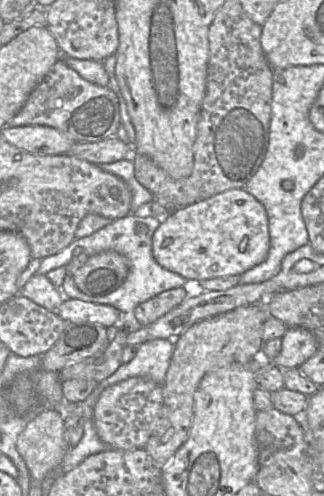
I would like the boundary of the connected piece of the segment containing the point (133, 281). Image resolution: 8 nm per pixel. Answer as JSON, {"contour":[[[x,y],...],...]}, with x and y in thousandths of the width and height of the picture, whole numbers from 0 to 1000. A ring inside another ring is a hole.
{"contour":[[[401,429],[383,438],[349,444],[343,450],[275,476],[244,482],[231,480],[185,508],[133,520],[127,524],[123,538],[108,552],[139,554],[160,542],[207,536],[222,524],[225,504],[238,498],[253,498],[272,516],[302,512],[327,504],[358,506],[395,522],[401,528],[401,544],[386,567],[355,587],[318,599],[265,595],[241,583],[219,552],[207,552],[201,556],[191,579],[204,593],[222,603],[349,617],[380,635],[380,639],[401,639],[414,623],[429,613],[485,597],[506,587],[552,579],[568,579],[583,593],[605,587],[608,581],[617,581],[614,567],[577,565],[552,552],[503,540],[475,522],[469,514],[469,478],[491,454],[494,446],[472,435],[432,438]],[[426,452],[454,454],[457,466],[444,472],[426,472],[420,468],[420,458]]]}

